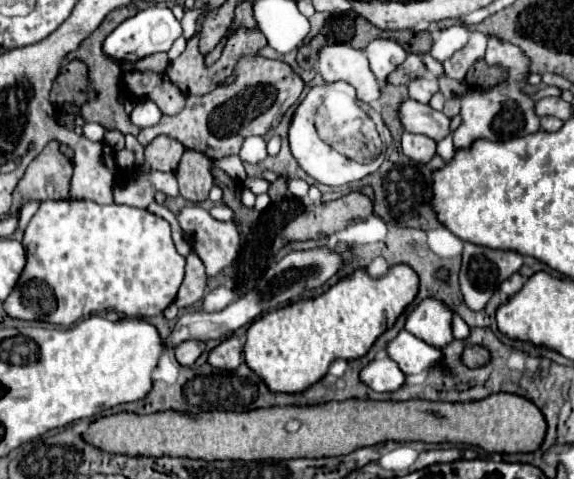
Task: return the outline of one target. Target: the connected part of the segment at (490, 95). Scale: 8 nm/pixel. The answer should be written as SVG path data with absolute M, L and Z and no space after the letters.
M495 36L489 38L485 60L489 64L505 66L509 70L509 78L505 82L497 84L495 88L487 90L487 92L477 92L475 90L475 92L461 98L461 118L463 118L463 122L453 132L453 142L455 142L457 150L471 148L471 144L475 140L505 142L505 140L513 140L513 138L519 138L519 136L539 132L539 118L533 112L533 100L529 96L525 96L523 90L521 90L525 86L523 76L529 72L529 60L521 54L521 50L517 50L517 46L501 42Z

